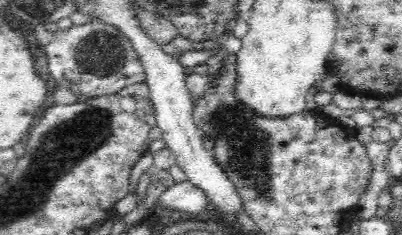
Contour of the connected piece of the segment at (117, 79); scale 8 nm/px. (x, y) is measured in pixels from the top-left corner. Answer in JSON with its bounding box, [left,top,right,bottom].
[42,22,145,97]

